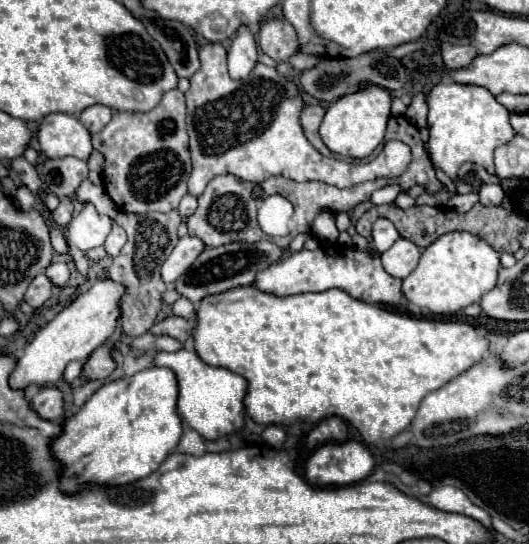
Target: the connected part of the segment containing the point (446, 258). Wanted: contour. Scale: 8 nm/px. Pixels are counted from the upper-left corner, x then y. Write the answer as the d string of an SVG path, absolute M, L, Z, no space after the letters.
M449 232L441 240L435 240L429 248L423 250L421 260L417 268L403 280L403 294L409 302L421 308L429 308L435 314L455 314L463 310L465 306L479 302L485 292L493 288L497 282L497 270L499 270L499 252L491 248L483 238L471 234L471 232Z

